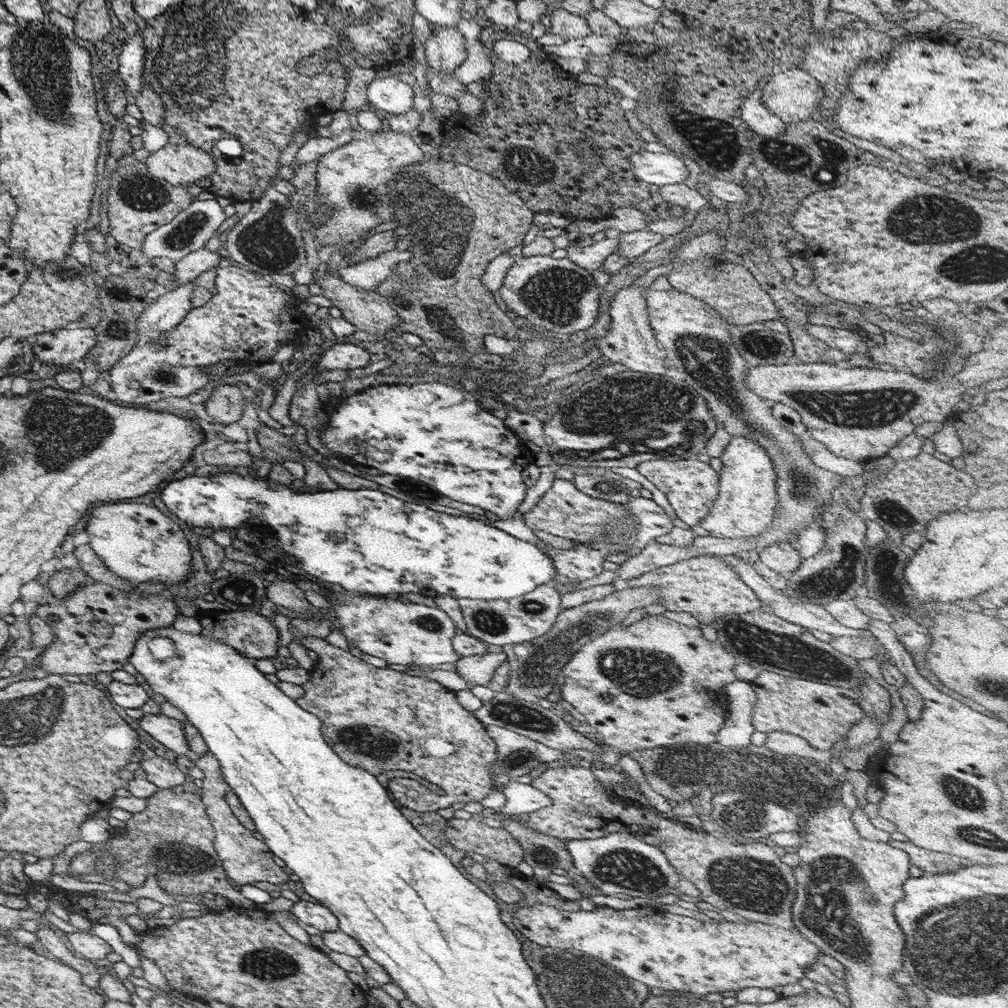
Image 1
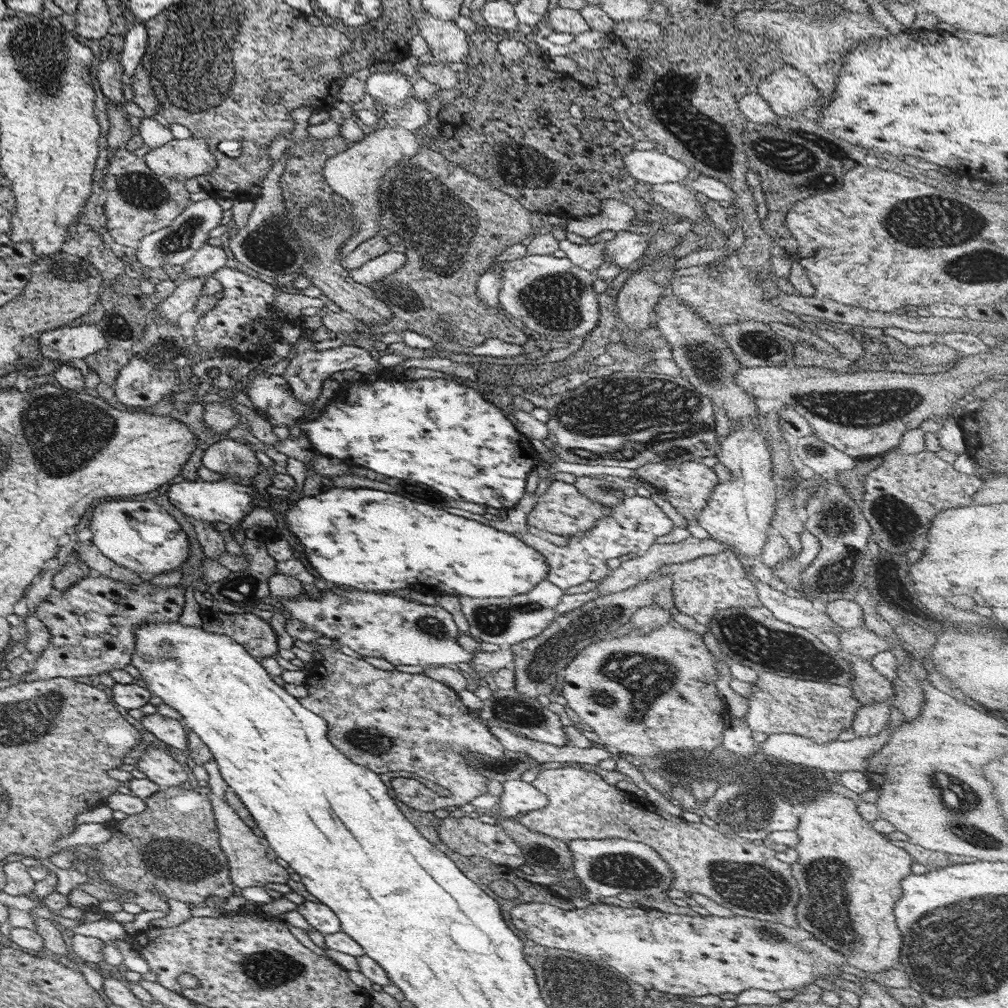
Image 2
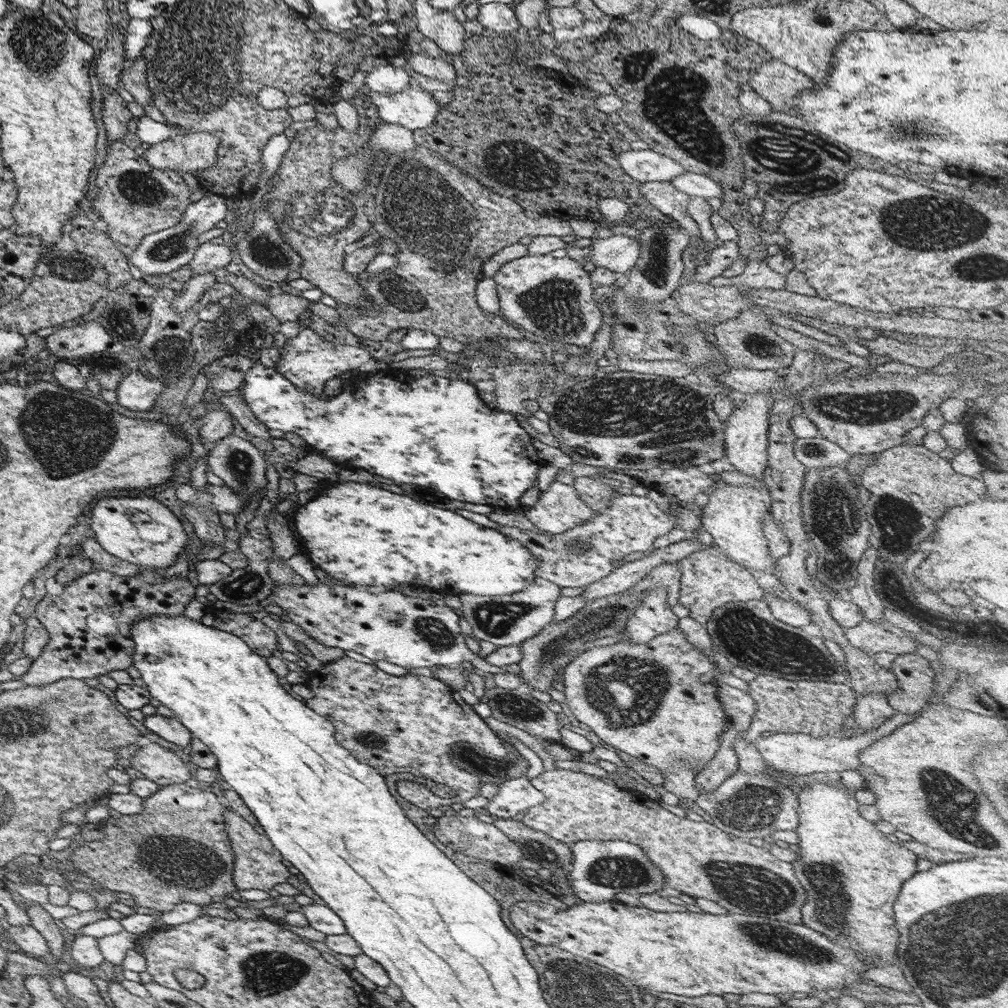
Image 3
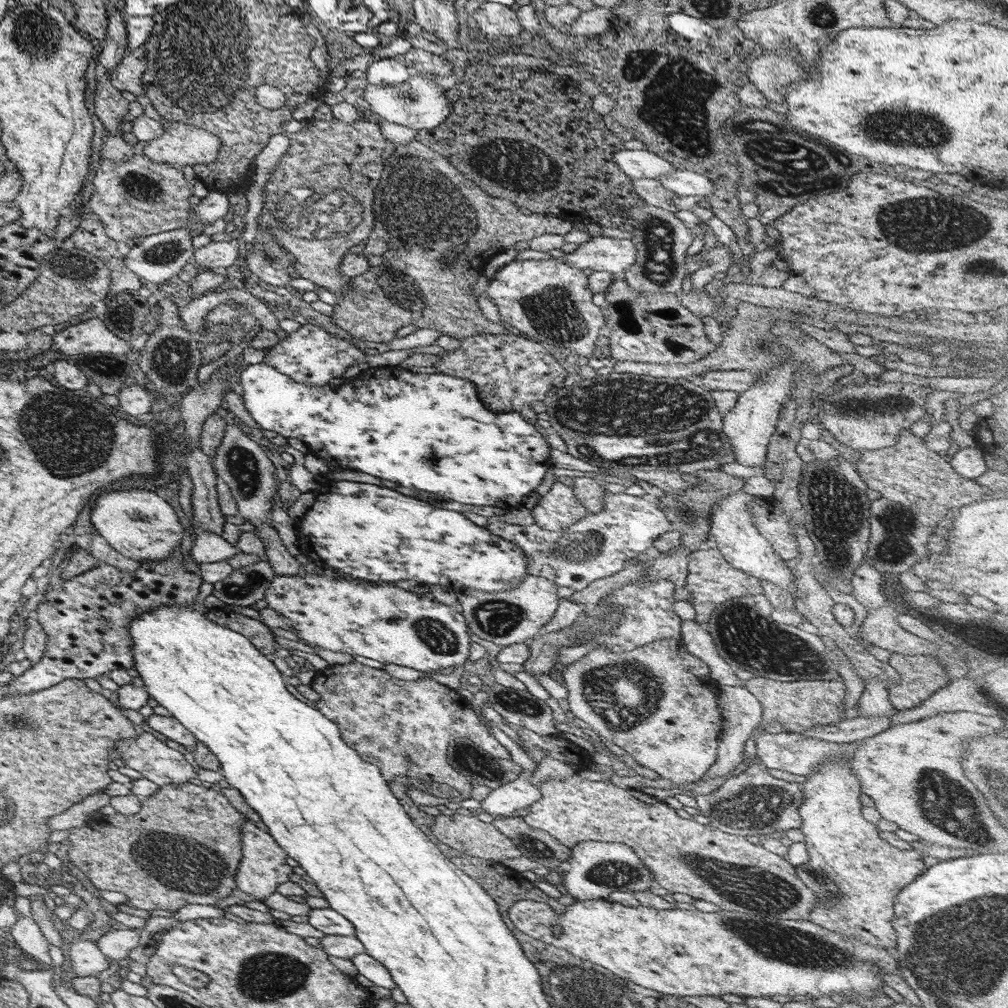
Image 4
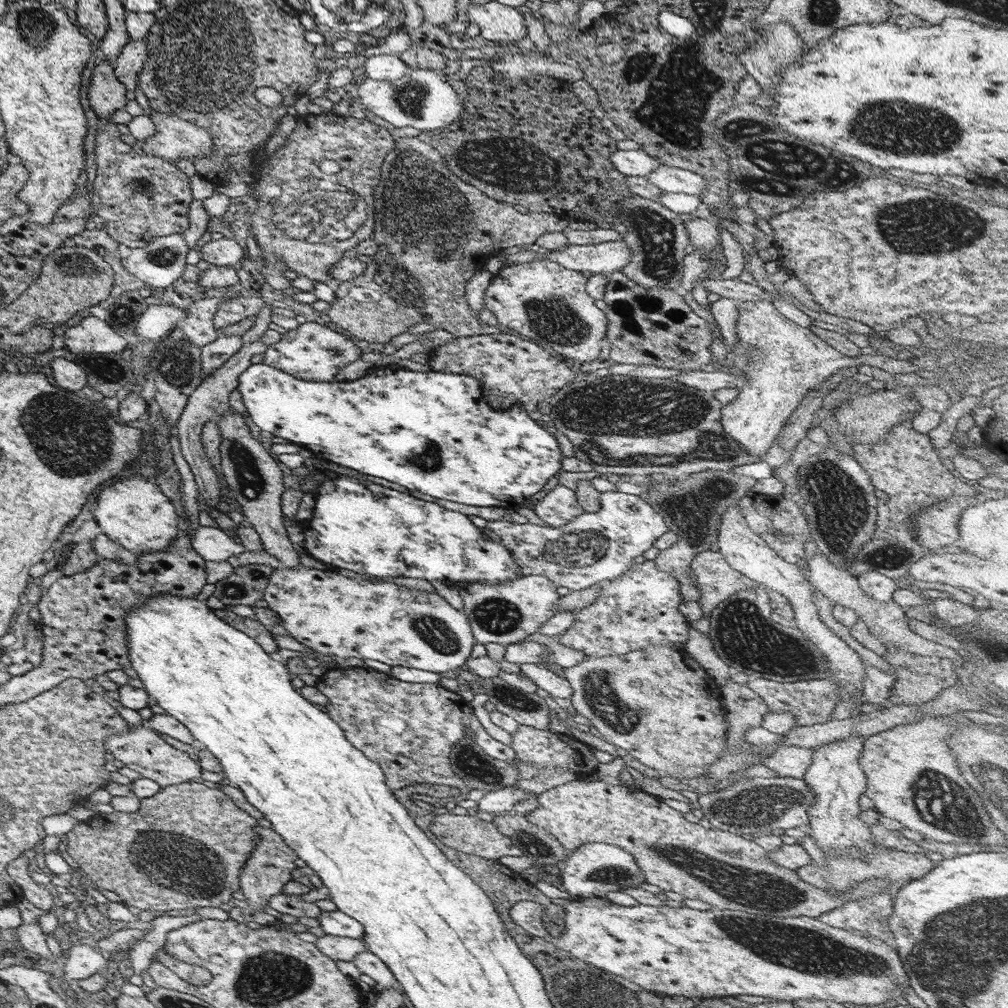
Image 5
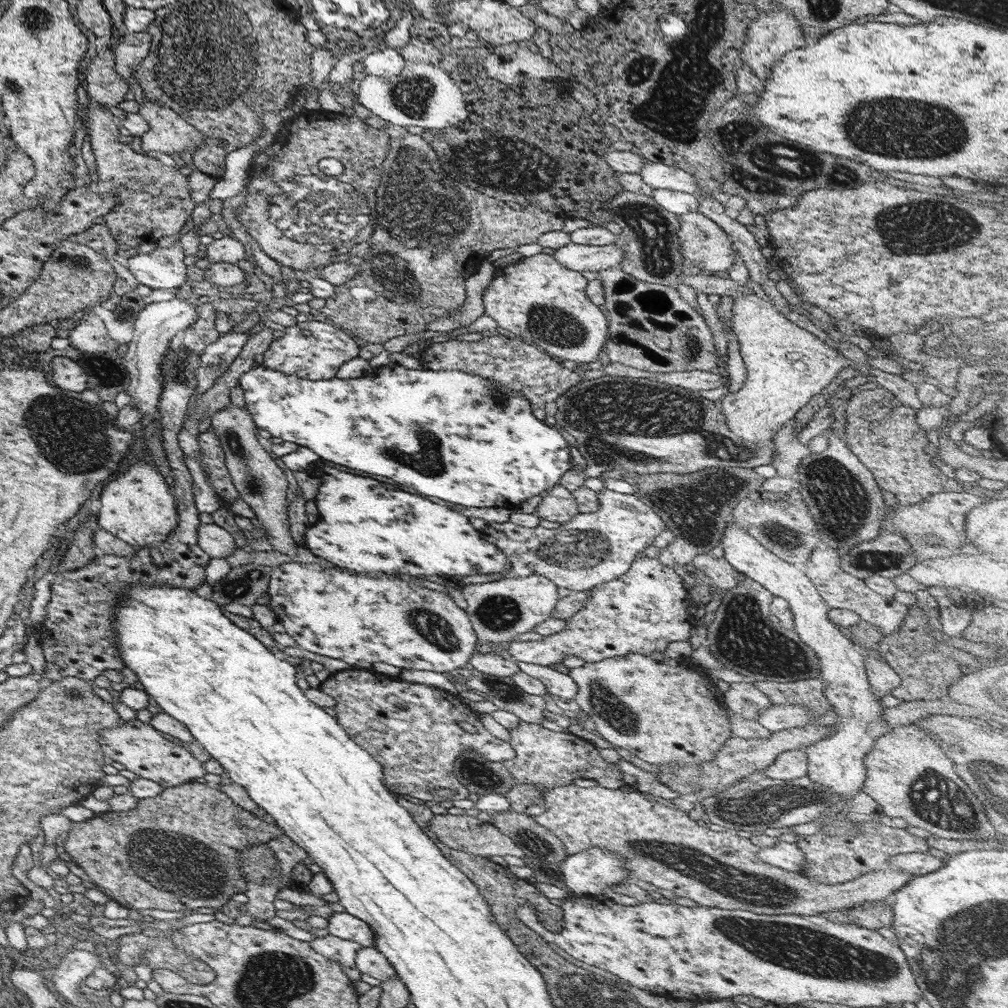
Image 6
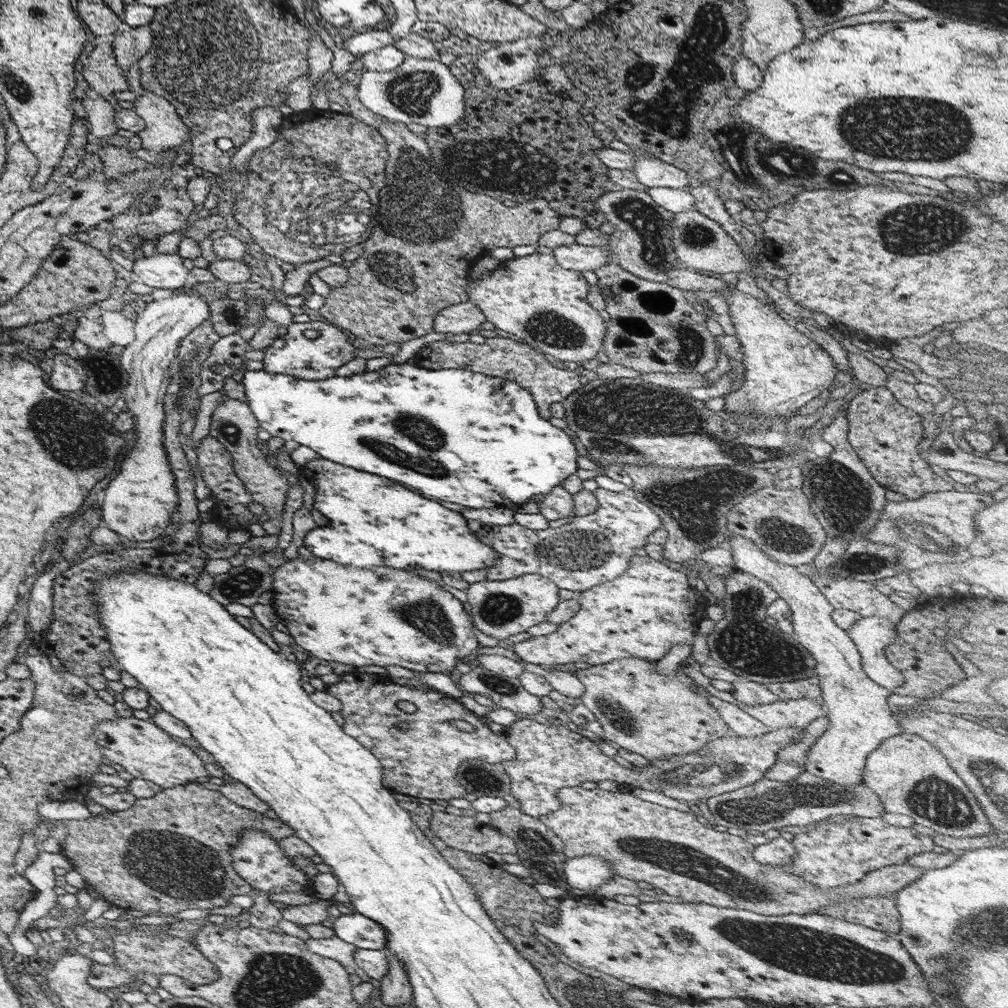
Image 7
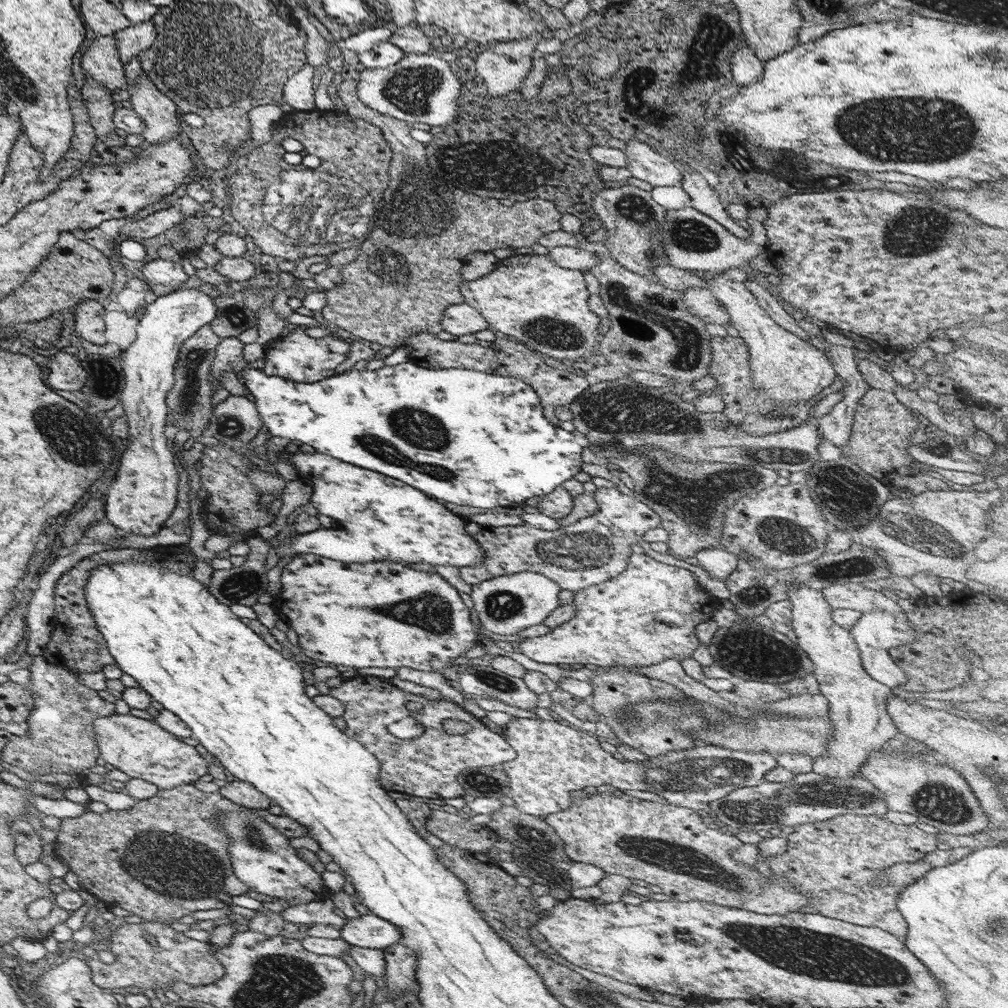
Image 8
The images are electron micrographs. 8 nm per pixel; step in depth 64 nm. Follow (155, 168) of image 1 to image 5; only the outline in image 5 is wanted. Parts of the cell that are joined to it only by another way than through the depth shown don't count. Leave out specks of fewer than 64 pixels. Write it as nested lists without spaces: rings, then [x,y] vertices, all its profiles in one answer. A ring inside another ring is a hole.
[[[149,109],[146,116],[155,124],[155,133],[143,140],[141,150],[144,154],[177,162],[181,158],[191,161],[213,151],[213,138],[203,128],[175,114],[161,113],[155,109]]]

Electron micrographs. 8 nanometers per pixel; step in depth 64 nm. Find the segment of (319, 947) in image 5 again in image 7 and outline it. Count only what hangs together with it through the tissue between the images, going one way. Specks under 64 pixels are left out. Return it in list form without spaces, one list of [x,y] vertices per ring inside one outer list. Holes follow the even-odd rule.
[[[332,936],[330,938],[321,938],[319,940],[310,937],[305,940],[307,950],[317,954],[322,958],[331,958],[347,969],[348,973],[354,972],[362,982],[368,982],[370,977],[359,968],[352,960],[352,955],[355,950],[351,944]]]

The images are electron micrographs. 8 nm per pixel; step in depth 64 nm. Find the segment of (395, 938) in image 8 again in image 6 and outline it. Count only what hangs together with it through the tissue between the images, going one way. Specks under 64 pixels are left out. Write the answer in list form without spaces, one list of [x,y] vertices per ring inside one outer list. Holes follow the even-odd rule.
[[[333,913],[328,919],[327,934],[355,942],[361,947],[373,947],[375,936],[369,924],[346,913]]]

